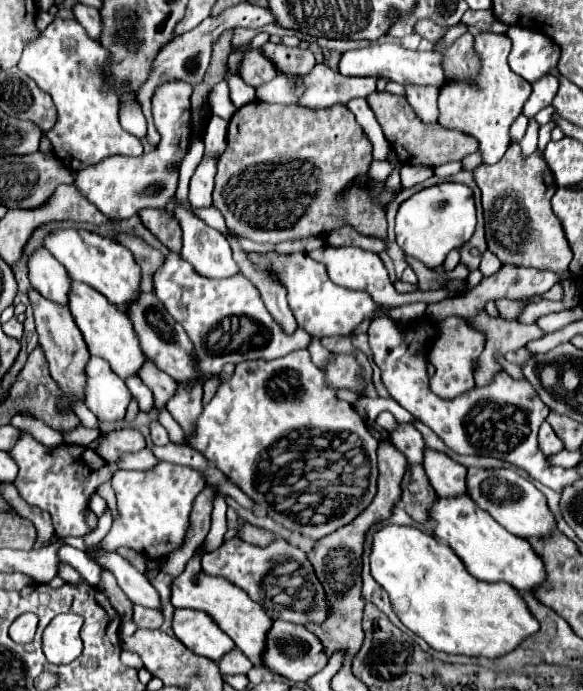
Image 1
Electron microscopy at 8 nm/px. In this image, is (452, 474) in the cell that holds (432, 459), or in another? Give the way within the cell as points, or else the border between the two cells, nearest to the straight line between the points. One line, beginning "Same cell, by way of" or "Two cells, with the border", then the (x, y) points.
Same cell, by way of (442, 466)

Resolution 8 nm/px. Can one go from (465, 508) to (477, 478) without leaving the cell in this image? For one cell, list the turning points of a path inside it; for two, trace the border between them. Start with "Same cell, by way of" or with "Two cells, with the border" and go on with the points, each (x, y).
Two cells, with the border (467, 494), (482, 510), (485, 510), (494, 518), (500, 526), (508, 530), (510, 534), (527, 539)

